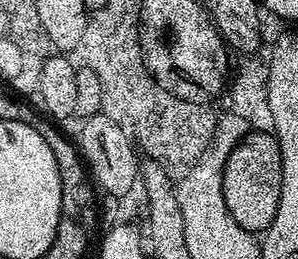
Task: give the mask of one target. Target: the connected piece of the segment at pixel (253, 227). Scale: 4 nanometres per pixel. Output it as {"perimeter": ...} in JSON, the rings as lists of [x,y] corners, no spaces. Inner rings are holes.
{"perimeter":[[[252,132],[245,135],[232,149],[224,165],[222,178],[224,205],[232,213],[232,221],[240,229],[251,233],[264,233],[280,209],[280,189],[282,188],[282,154],[278,139],[266,132]]]}

